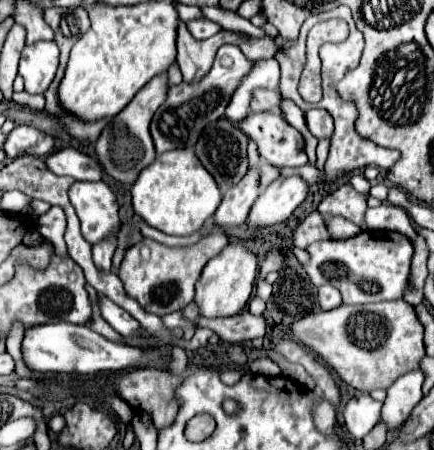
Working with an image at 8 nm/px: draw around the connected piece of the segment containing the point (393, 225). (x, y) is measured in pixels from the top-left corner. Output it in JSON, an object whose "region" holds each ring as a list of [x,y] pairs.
{"region":[[[382,202],[378,208],[368,208],[364,214],[364,230],[394,230],[408,236],[412,242],[418,236],[410,224],[406,210],[388,202]]]}

